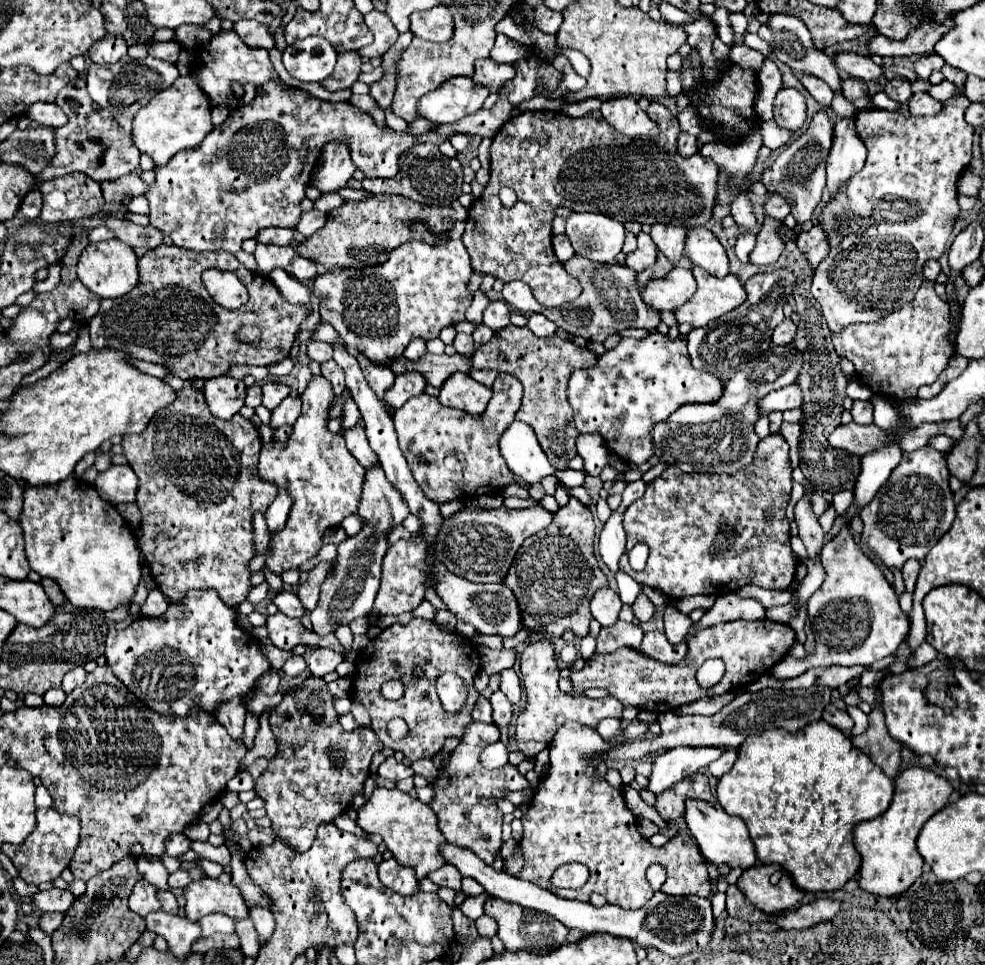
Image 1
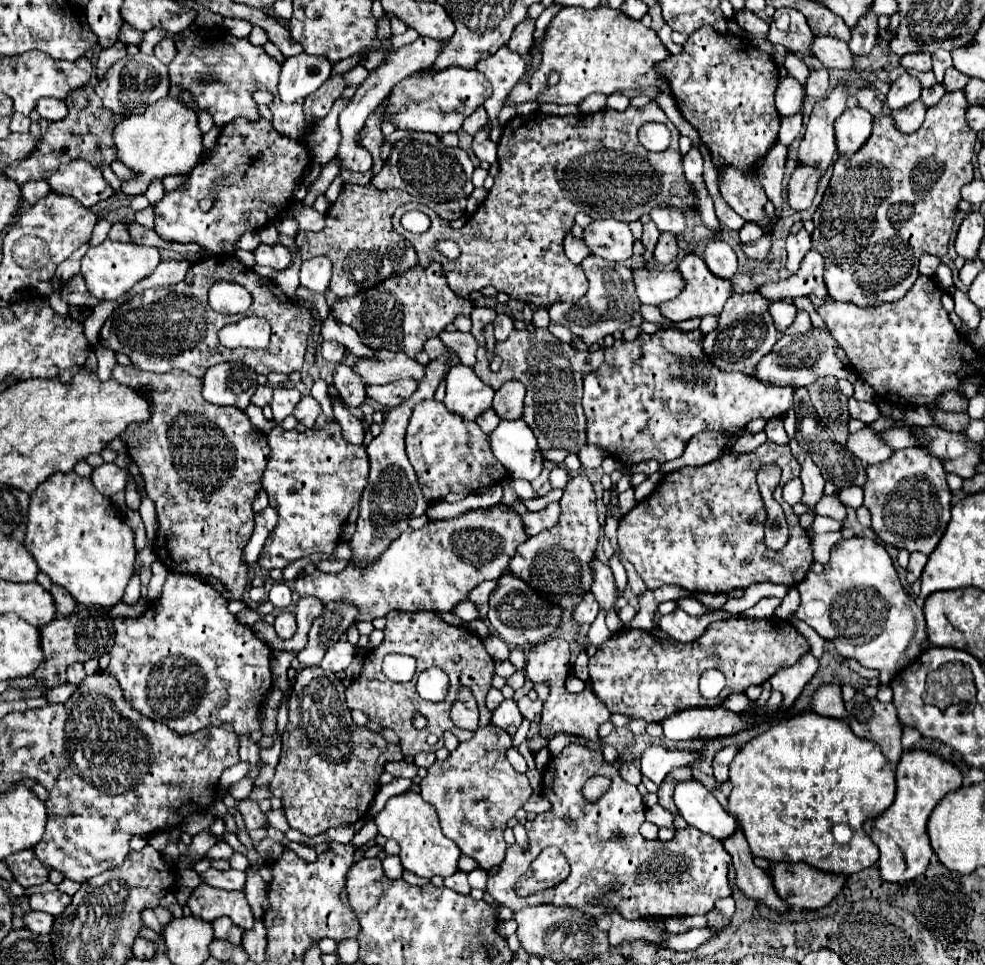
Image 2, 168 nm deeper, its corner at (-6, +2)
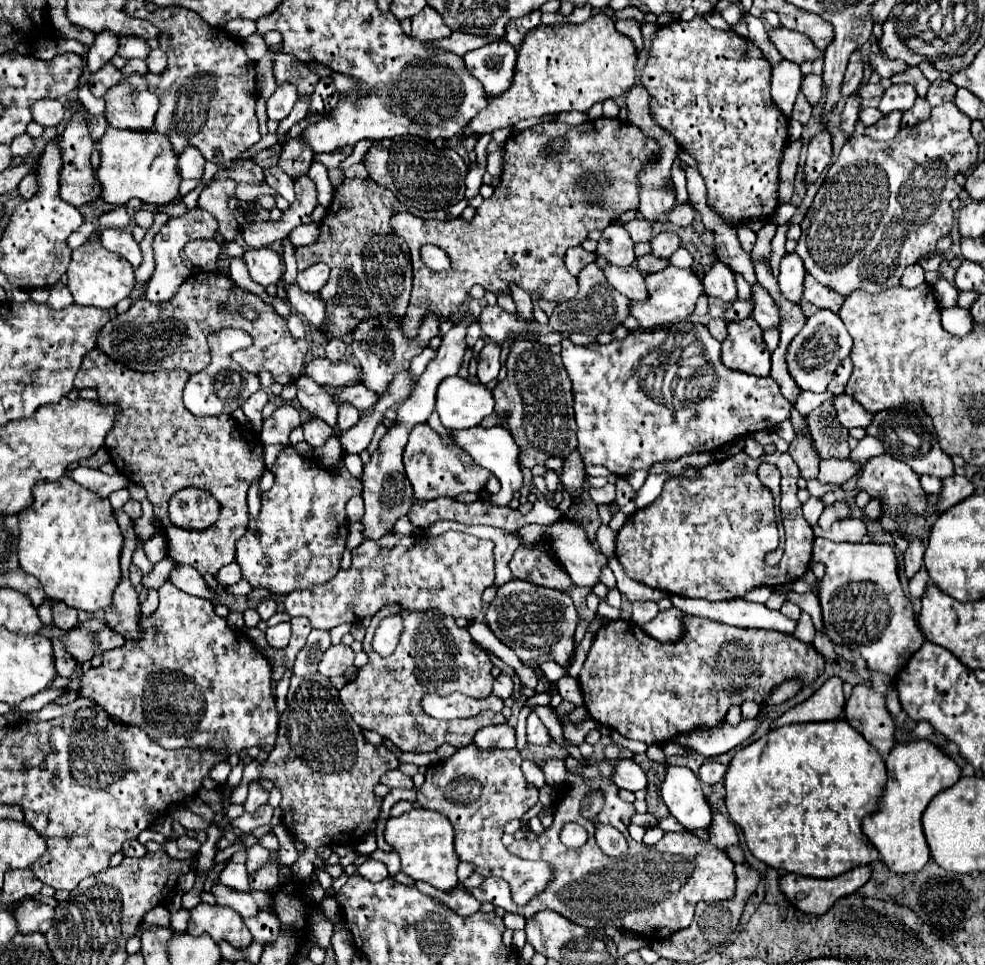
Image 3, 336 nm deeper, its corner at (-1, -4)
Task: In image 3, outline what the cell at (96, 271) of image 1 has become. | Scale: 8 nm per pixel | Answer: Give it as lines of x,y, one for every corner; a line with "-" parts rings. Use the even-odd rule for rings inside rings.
95,239
89,245
81,245
79,249
73,251
73,259
67,267
67,277
69,277
69,291
75,299
77,305
91,305
99,309
113,309
121,299
129,297
131,291
135,289
135,269
133,265
123,257
113,251
107,251
101,247
101,241

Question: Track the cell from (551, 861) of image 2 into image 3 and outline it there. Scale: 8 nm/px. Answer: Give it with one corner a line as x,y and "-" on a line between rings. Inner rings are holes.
477,745
461,747
453,757
447,761
439,761
437,765
431,765
425,773
425,783
417,789
417,803
425,809
439,811
443,813
455,831
455,853
459,855
461,861
467,861
475,867
475,873
483,877
501,877
505,879
511,887
512,899
517,905
527,905
535,895
545,891
549,881
555,875
555,869
547,861
523,861
507,853
507,849
501,843
503,827
511,819
521,819
521,815
537,805
539,791
535,787
529,787
525,783
525,777
521,775
521,755
517,749
479,749

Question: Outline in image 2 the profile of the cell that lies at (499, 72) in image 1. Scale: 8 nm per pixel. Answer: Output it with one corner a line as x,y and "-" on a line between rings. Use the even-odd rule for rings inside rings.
504,45
502,49
498,49
498,53
478,61
476,69
480,73
484,73
494,87
494,93
484,103
488,115
492,119
500,113
510,89
526,73
526,59
522,59
518,53
510,53
510,49
506,49
506,45

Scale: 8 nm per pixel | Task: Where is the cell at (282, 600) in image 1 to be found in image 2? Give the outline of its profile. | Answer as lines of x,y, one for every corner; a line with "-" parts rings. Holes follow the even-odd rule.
274,583
268,593
268,601
278,609
286,609
292,601
292,589
284,583

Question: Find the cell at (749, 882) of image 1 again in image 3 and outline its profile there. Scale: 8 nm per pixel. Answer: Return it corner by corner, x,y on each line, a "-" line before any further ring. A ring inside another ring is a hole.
857,867
839,877
815,879
799,873
785,873
779,879
779,889
789,903
803,913
825,913
841,897
855,893
871,877
869,867

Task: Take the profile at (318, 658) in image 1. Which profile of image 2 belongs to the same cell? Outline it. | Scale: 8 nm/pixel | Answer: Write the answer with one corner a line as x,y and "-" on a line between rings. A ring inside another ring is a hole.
338,641
326,651
326,657
322,659
320,667
330,673
344,671
352,663
354,655
356,655
356,645
352,645
348,641

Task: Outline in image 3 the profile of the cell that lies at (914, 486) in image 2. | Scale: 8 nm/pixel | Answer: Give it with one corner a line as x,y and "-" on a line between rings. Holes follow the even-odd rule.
887,453
873,457
865,463
857,487
859,491
867,491
871,499
881,501
881,531
895,533
899,537
905,537
907,541
923,541
925,535
931,531
931,525
927,521
927,493
921,487
919,475
907,463
901,463

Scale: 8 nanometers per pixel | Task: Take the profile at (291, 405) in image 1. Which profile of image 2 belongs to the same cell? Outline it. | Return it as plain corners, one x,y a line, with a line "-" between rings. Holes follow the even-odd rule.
302,397
302,401
298,403
298,407
294,411
294,417
298,419
298,423
302,423
304,427
310,429
310,427
314,427
320,413
322,413
320,403
314,397

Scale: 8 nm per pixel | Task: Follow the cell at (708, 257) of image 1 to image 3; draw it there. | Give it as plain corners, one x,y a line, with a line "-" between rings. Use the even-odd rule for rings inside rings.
715,261
711,265
711,269
705,273
703,287
709,297
719,297
723,301
735,301
735,297
737,297
733,271
721,261

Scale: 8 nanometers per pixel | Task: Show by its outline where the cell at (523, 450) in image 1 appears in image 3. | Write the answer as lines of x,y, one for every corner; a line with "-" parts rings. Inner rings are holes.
471,427
471,429
465,429
465,431
451,431
453,439
457,441
457,445
461,449
465,449
473,461
489,471
499,471
499,481
501,481
501,491
499,493
490,493
483,491
479,493
479,499
487,505
509,505
511,501
511,493
519,491
523,487
523,473
521,473
521,465
519,465
519,445
515,443
513,435
509,429
505,427

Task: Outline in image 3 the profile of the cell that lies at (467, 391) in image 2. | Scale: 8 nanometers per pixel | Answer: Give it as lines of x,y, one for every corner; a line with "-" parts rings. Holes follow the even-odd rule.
459,375
441,381
437,391
437,413
449,431
469,429
493,415
493,395
487,387
469,383

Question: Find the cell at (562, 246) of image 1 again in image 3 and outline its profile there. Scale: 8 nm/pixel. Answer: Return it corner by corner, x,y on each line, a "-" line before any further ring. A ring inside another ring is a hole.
573,247
573,249
567,249
565,265
567,265
567,269
569,269
571,275
579,275
579,271
581,271
585,265
593,263
595,259
597,259
595,253
585,251
583,247

